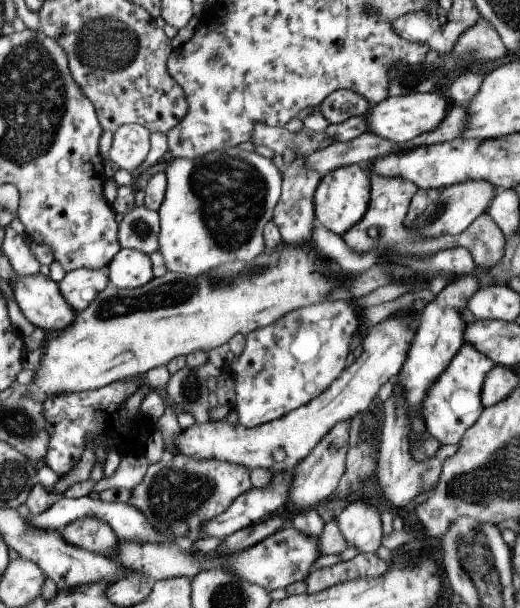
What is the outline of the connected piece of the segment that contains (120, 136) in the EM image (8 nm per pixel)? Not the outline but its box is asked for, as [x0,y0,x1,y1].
[109,124,150,171]

